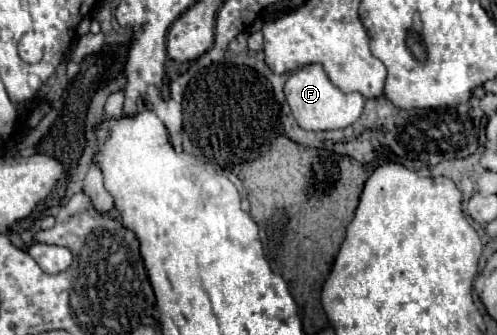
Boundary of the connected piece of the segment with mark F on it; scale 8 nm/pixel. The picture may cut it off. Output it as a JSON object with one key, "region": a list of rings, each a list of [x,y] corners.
{"region":[[[309,64],[301,70],[293,72],[285,82],[285,98],[289,108],[303,130],[339,130],[351,126],[355,120],[361,118],[365,108],[365,98],[355,94],[345,94],[337,86],[331,84],[321,64]]]}

